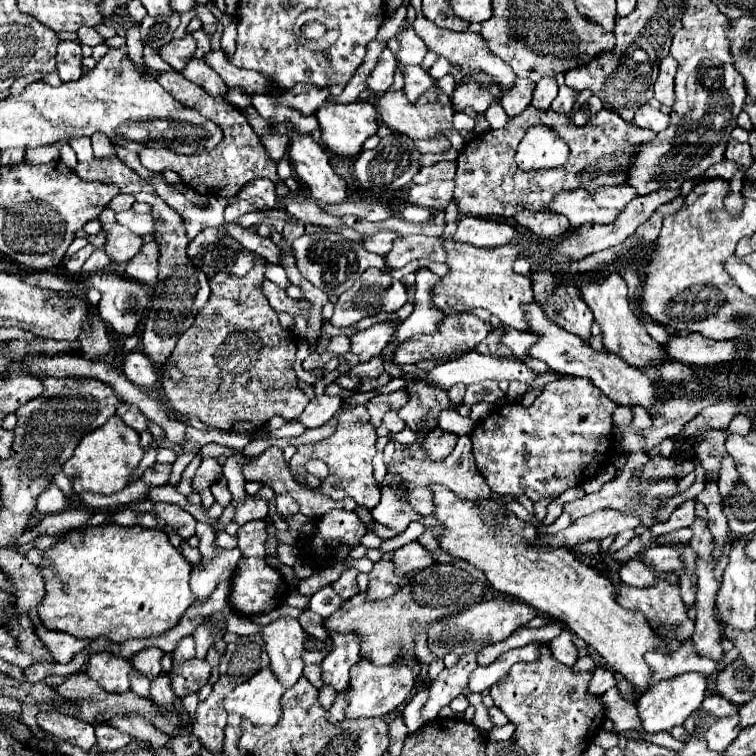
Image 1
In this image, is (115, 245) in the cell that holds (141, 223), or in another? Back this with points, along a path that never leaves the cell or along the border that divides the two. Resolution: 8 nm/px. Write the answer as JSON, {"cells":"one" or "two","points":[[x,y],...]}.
{"cells":"two","points":[[116,213],[116,220],[119,221],[119,223],[122,224],[122,226],[129,228],[134,234],[137,234],[138,236],[142,237]]}

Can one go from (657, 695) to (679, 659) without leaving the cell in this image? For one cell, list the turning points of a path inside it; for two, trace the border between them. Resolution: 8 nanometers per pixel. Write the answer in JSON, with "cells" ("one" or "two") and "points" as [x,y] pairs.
{"cells":"two","points":[[651,687],[662,680],[685,673],[705,673],[708,676]]}

